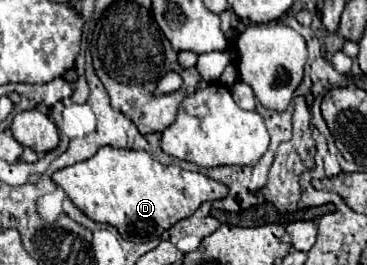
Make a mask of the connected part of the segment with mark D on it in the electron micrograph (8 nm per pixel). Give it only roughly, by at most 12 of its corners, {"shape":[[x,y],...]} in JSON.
{"shape":[[101,146],[53,182],[91,220],[149,242],[227,186]]}

